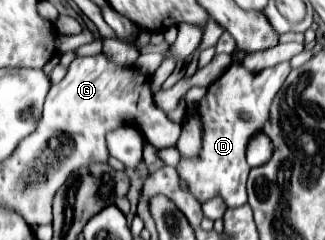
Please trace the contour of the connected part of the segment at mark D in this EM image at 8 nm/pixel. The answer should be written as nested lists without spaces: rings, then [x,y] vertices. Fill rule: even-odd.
[[[232,62],[228,70],[208,86],[206,96],[198,104],[198,118],[202,122],[200,152],[196,158],[180,158],[176,166],[178,176],[186,182],[188,190],[200,202],[206,202],[212,196],[220,194],[226,200],[228,208],[246,204],[246,178],[250,172],[250,166],[246,162],[246,146],[250,138],[262,132],[264,124],[270,120],[270,104],[288,74],[290,62],[280,62],[260,72],[250,72],[242,62]],[[242,112],[250,114],[250,120],[244,120],[240,116]]]

